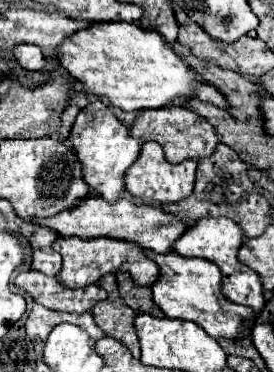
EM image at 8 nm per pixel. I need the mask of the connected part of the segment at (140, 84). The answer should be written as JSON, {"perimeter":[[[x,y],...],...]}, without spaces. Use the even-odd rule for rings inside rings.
{"perimeter":[[[93,22],[89,28],[75,32],[75,36],[63,40],[63,44],[57,50],[61,66],[71,72],[75,80],[79,80],[87,92],[97,96],[107,96],[111,106],[117,106],[125,112],[131,110],[143,110],[143,108],[171,108],[171,106],[183,106],[189,100],[201,100],[215,104],[223,110],[227,110],[227,98],[219,88],[213,84],[205,84],[201,76],[175,54],[173,46],[155,30],[145,30],[141,24],[129,24],[129,22]]]}

